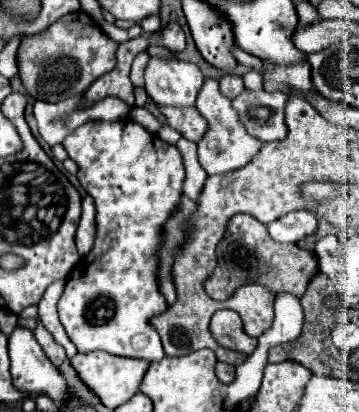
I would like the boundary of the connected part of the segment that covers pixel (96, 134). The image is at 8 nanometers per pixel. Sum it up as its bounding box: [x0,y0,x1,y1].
[58,116,184,362]

